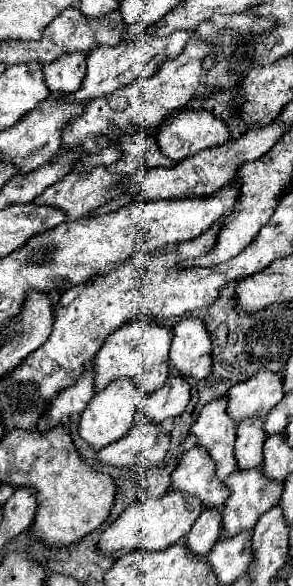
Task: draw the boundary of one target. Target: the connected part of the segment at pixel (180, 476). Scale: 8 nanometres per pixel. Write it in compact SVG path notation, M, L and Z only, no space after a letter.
M190 448L170 476L172 492L186 492L200 498L202 506L220 510L228 498L228 490L214 476L214 462L202 448Z

